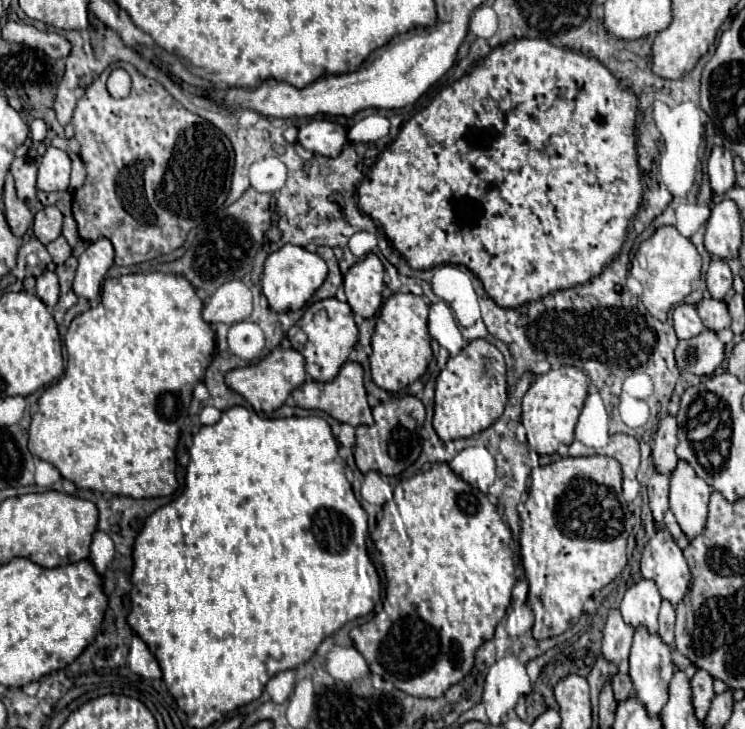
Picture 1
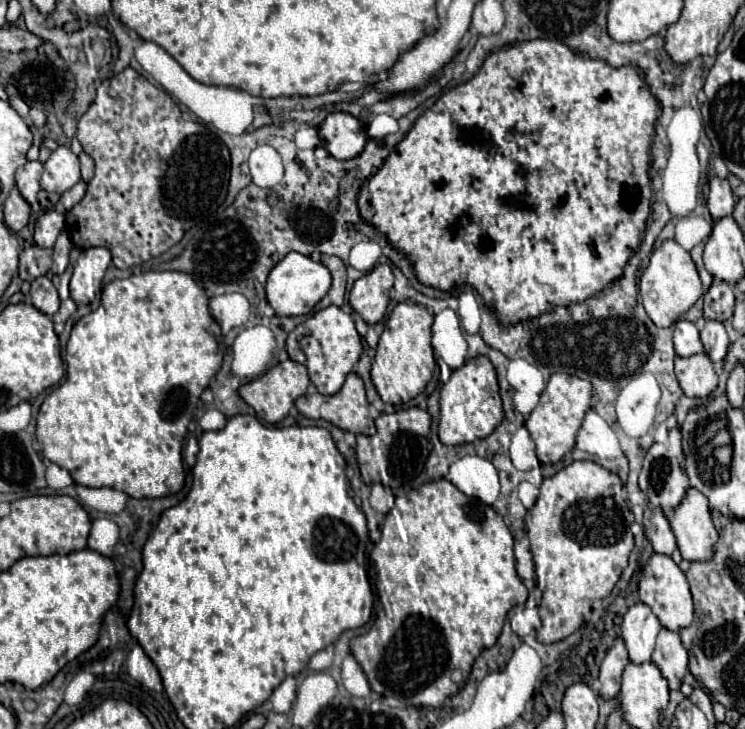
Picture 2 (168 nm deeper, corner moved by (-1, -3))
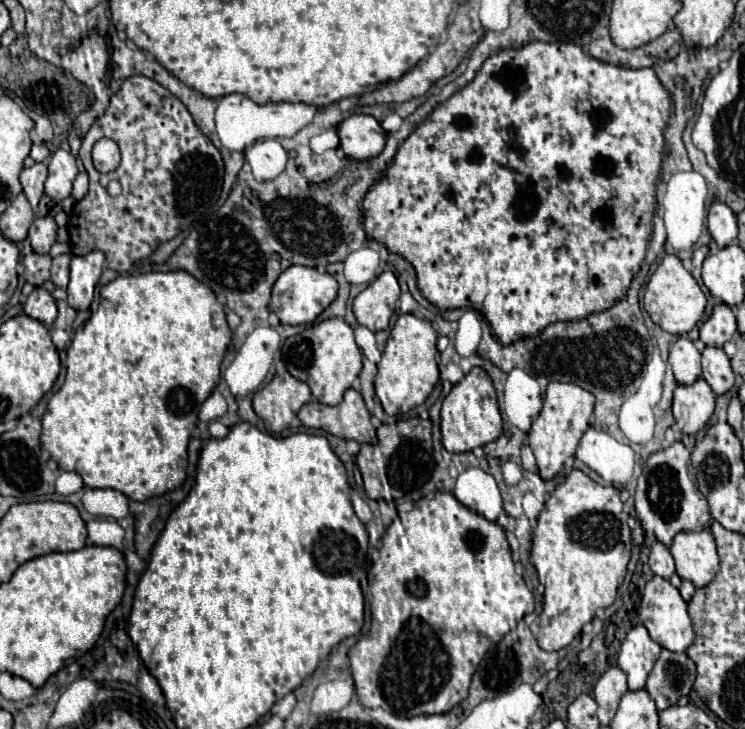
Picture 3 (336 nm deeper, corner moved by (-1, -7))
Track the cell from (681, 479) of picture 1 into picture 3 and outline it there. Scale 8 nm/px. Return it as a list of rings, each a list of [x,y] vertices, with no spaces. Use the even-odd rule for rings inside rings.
[[[709,530],[679,532],[669,550],[679,578],[689,580],[695,588],[707,586],[719,572],[719,556]]]

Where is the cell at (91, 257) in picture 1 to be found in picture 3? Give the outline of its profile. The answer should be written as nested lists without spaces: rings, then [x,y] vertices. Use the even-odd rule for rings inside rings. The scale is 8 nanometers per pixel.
[[[95,250],[85,256],[73,256],[71,278],[67,286],[67,304],[75,310],[87,310],[93,300],[95,284],[99,282],[105,264],[103,252]]]

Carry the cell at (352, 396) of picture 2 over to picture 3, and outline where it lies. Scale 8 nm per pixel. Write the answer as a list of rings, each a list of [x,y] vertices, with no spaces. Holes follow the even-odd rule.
[[[349,388],[345,398],[337,406],[325,406],[319,402],[309,402],[299,410],[299,420],[307,428],[325,430],[343,440],[355,440],[359,444],[377,444],[376,427],[372,416],[365,408],[363,396]]]

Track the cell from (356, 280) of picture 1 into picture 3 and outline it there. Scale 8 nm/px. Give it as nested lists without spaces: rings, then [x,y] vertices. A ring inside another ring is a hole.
[[[385,270],[375,282],[371,282],[353,302],[355,318],[361,326],[371,332],[385,330],[395,312],[395,302],[399,300],[401,290],[395,274]]]

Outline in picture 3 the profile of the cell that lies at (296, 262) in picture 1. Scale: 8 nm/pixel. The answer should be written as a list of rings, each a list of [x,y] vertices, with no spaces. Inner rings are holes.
[[[291,266],[287,268],[273,286],[273,298],[271,298],[271,310],[279,316],[281,324],[289,326],[301,326],[301,324],[313,324],[315,318],[337,298],[337,280],[327,274],[319,272],[315,268],[307,266]]]

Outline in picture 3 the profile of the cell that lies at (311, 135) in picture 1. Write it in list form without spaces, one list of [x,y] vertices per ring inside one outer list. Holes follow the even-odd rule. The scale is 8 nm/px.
[[[351,114],[339,124],[341,148],[349,158],[367,160],[383,152],[387,132],[383,132],[379,120],[365,114]]]

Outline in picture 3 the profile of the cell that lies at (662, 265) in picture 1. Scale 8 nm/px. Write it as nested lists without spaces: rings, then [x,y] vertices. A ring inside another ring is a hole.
[[[665,256],[661,260],[643,294],[643,306],[651,316],[651,320],[675,336],[683,336],[697,326],[697,322],[705,314],[705,304],[707,304],[705,294],[701,292],[695,278],[683,268],[677,256]]]

